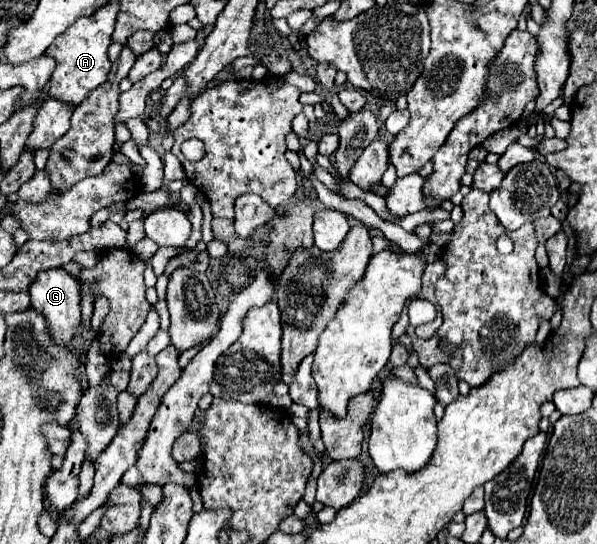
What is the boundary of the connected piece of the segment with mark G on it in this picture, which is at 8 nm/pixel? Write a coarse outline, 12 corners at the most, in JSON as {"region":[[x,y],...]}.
{"region":[[62,268],[38,274],[30,306],[50,340],[70,346],[80,326],[78,280]]}

